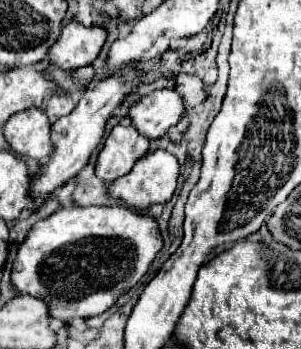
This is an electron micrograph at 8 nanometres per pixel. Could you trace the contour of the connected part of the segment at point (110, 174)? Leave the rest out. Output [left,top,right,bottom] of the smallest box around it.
[95,118,149,182]

